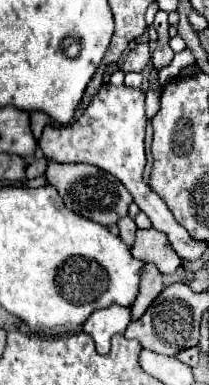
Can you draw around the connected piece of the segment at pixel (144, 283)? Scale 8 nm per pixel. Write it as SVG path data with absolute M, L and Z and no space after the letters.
M147 265L145 273L141 275L139 295L137 295L135 303L131 305L131 313L133 313L131 319L139 319L145 313L145 309L157 299L157 295L161 293L163 287L165 287L163 285L163 275L155 269L155 265Z

